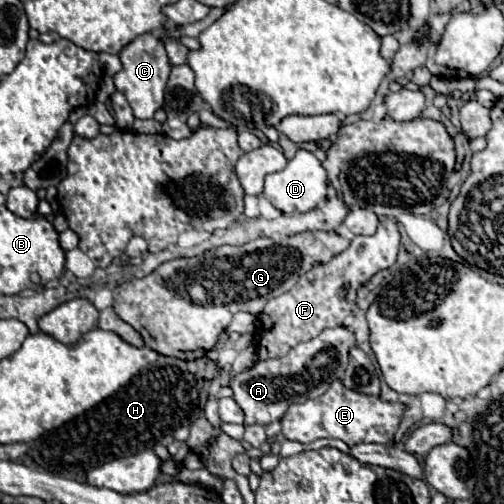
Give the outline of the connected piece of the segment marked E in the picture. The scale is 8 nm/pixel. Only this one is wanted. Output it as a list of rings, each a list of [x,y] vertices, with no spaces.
[[[339,379],[331,381],[327,393],[303,405],[291,405],[281,419],[281,433],[289,441],[311,443],[315,439],[343,439],[349,447],[357,443],[391,443],[403,415],[401,403],[385,403],[379,397],[345,389]]]

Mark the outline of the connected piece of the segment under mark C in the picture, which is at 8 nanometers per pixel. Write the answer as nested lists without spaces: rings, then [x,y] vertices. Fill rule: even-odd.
[[[153,33],[139,35],[135,41],[131,41],[121,49],[119,59],[123,63],[123,69],[113,77],[117,91],[127,97],[137,119],[153,119],[153,113],[163,105],[165,83],[171,71],[171,63],[167,59],[163,43]]]

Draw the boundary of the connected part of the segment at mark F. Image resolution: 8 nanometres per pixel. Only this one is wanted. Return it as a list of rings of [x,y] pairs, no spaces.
[[[385,219],[385,221],[379,223],[379,227],[377,227],[377,231],[373,235],[369,235],[369,237],[363,237],[363,235],[355,237],[351,241],[349,249],[343,251],[341,255],[337,255],[331,263],[327,263],[327,265],[315,265],[309,273],[305,273],[297,281],[297,285],[291,291],[283,293],[281,297],[275,297],[275,299],[267,301],[267,305],[263,309],[263,315],[261,315],[263,317],[263,325],[259,329],[259,343],[261,343],[261,347],[265,347],[267,357],[269,359],[283,357],[297,343],[309,341],[309,339],[317,337],[327,327],[341,325],[343,319],[347,315],[351,315],[351,311],[355,307],[355,293],[357,293],[357,289],[365,281],[369,281],[377,271],[391,267],[395,263],[395,259],[397,259],[397,253],[399,253],[399,229],[397,229],[397,223],[393,219]]]

